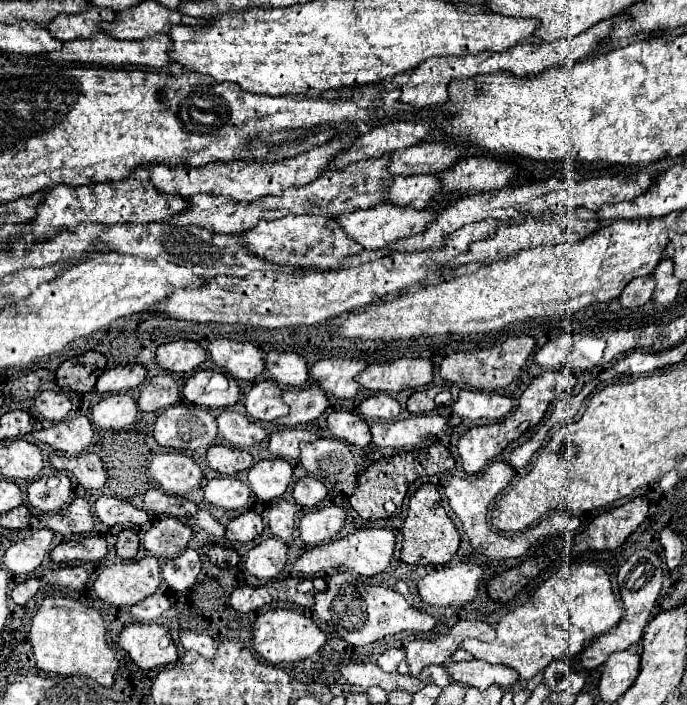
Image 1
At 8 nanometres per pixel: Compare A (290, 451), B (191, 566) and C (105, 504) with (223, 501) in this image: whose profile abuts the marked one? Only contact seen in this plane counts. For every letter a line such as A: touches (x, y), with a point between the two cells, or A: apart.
A: apart
B: apart
C: apart

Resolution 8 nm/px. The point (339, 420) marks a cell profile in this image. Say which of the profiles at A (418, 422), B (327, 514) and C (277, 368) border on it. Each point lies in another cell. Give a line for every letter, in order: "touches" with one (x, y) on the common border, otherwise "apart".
A: touches (370, 432)
B: apart
C: apart

